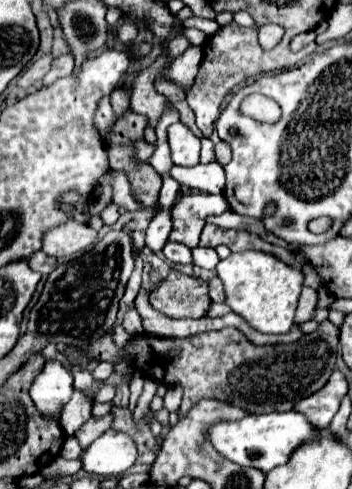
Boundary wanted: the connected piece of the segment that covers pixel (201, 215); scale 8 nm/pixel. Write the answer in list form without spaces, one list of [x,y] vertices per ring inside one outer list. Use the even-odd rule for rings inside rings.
[[[211,194],[183,196],[171,208],[173,230],[169,238],[189,248],[195,248],[199,244],[199,234],[205,226],[205,218],[209,214],[223,214],[225,210],[229,210],[229,206],[223,196],[211,196]]]

